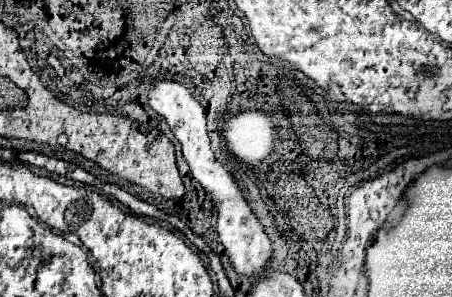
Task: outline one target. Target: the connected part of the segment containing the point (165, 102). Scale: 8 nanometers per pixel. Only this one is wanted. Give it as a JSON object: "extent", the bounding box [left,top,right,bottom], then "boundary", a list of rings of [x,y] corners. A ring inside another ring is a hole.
{"extent":[147,80,271,276],"boundary":[[[157,80],[147,94],[147,104],[167,122],[167,126],[175,134],[177,142],[181,144],[181,154],[183,154],[185,162],[189,164],[191,176],[205,190],[209,190],[215,206],[217,206],[217,212],[219,212],[217,234],[219,234],[219,240],[225,246],[225,250],[227,250],[227,254],[233,262],[235,272],[239,272],[243,276],[261,274],[263,268],[267,266],[267,262],[271,260],[271,240],[263,232],[259,220],[251,212],[249,204],[243,198],[243,192],[239,190],[239,186],[235,184],[231,174],[213,156],[211,142],[209,142],[209,136],[207,136],[207,128],[205,128],[203,106],[191,96],[191,92],[183,84],[173,82],[173,80]]]}

